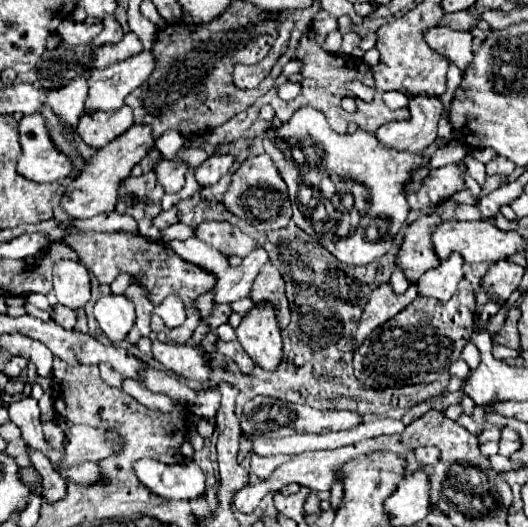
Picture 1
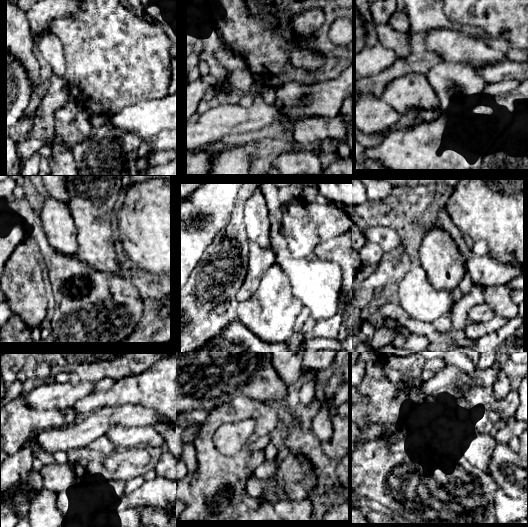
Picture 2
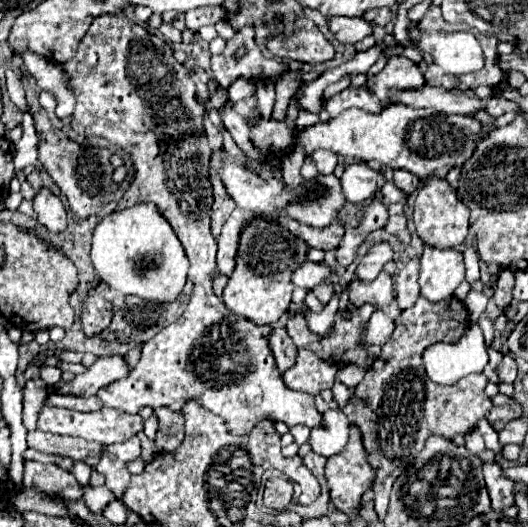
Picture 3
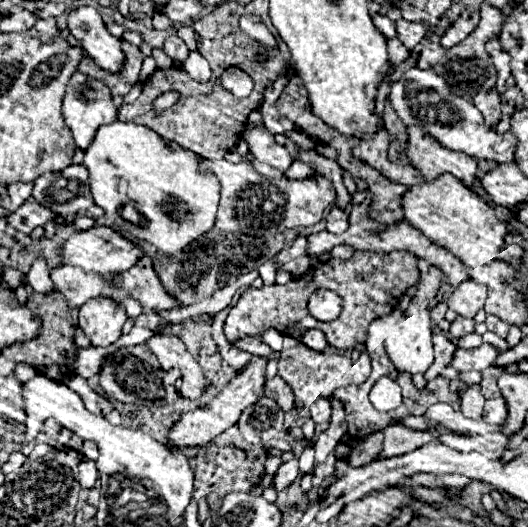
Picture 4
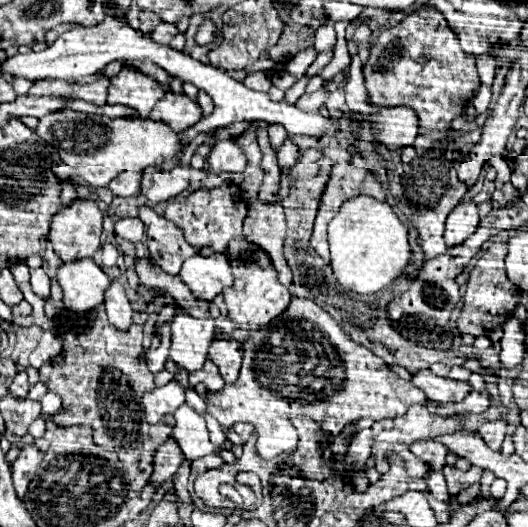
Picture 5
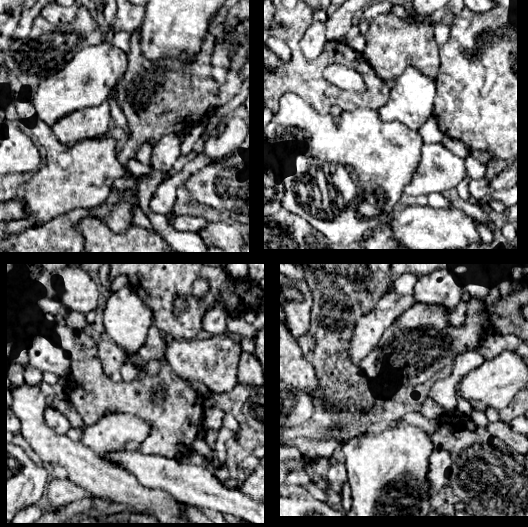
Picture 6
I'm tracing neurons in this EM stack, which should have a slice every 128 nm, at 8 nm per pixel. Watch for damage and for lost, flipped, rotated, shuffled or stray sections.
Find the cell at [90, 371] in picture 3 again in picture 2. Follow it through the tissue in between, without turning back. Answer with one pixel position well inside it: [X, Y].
[49, 397]

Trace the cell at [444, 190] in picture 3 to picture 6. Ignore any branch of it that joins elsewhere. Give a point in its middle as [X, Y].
[75, 289]

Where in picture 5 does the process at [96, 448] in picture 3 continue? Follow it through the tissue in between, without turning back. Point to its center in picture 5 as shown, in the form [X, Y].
[493, 433]

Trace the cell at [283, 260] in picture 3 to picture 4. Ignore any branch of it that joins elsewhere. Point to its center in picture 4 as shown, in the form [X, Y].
[199, 428]

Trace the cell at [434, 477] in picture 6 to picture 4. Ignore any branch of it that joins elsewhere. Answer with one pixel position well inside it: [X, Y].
[88, 469]

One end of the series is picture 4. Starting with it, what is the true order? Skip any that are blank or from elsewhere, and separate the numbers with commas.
4, 6, 1, 2, 5, 3

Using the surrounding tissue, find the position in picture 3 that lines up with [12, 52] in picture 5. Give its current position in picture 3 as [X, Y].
[524, 52]

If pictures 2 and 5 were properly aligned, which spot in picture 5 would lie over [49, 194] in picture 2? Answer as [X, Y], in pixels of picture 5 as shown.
[463, 203]

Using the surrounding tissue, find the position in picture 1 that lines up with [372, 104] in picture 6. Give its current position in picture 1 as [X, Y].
[383, 119]

